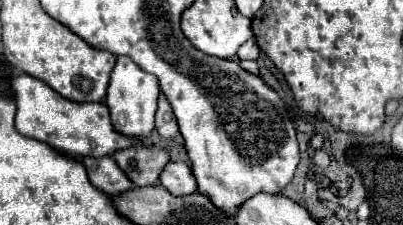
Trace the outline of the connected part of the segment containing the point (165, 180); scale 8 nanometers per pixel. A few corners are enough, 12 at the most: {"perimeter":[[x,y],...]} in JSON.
{"perimeter":[[167,163],[159,185],[171,193],[197,191],[197,181],[185,163]]}

